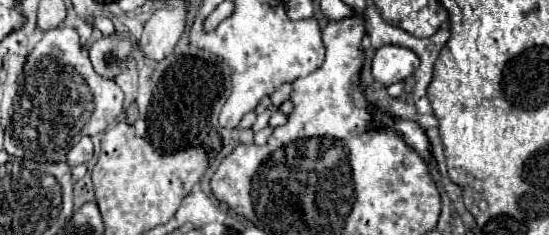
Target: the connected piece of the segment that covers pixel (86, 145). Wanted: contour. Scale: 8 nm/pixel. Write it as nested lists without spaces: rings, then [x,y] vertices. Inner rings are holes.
[[[83,137],[69,153],[67,153],[67,163],[79,165],[79,163],[89,163],[93,159],[93,141],[91,137]]]

